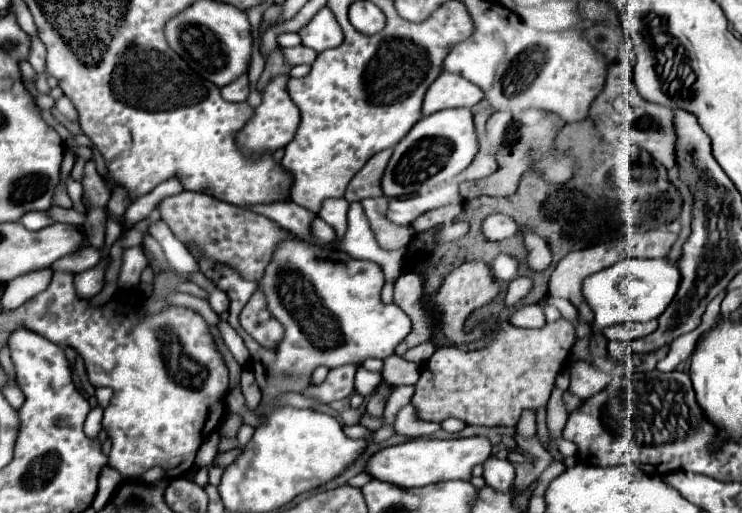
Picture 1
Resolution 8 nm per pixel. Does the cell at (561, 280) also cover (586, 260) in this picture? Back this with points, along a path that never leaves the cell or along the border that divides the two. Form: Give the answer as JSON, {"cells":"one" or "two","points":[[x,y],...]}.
{"cells":"one","points":[[577,270]]}

